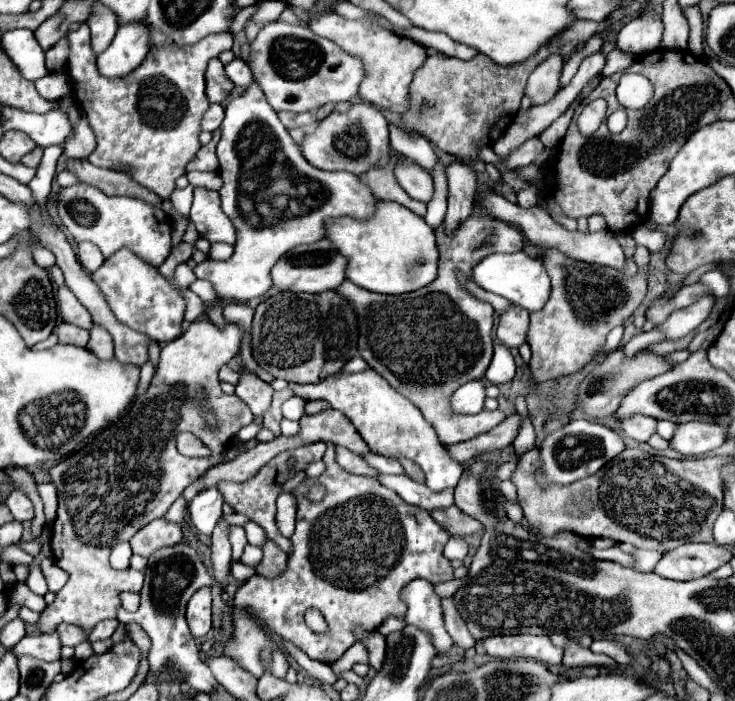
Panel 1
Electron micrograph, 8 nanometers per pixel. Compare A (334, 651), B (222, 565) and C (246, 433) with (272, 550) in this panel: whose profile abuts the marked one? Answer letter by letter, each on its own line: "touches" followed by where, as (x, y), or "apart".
A: touches (276, 575)
B: apart
C: apart

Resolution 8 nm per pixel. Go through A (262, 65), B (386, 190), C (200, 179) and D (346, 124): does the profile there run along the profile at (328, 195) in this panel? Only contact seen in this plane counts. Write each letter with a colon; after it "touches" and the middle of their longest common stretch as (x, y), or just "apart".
A: touches (265, 95)
B: touches (367, 187)
C: touches (221, 179)
D: touches (324, 169)

